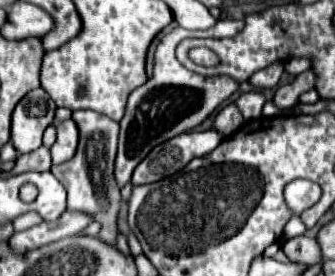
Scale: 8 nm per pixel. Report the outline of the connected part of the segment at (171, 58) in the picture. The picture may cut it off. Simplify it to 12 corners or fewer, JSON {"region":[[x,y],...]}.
{"region":[[243,21],[175,27],[121,119],[119,187],[159,143],[201,125],[239,83],[175,57],[187,37],[235,37]]}

